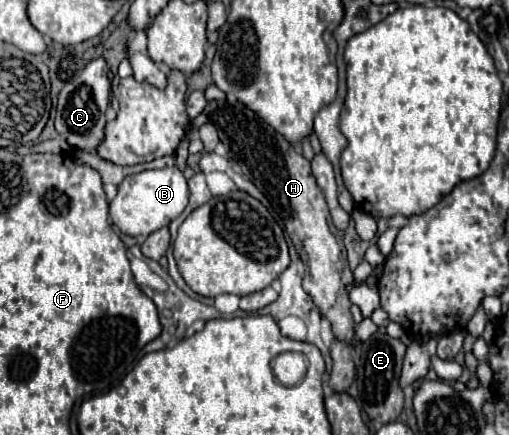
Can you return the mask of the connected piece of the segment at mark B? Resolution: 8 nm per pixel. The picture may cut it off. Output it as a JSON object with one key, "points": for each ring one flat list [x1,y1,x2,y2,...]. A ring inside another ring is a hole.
{"points":[[177,167,149,169,123,179,123,183,119,185,119,193,109,203,109,215,121,233,127,233,131,237,149,237,153,231,167,227,175,217,179,217,187,207,187,201,187,179]]}

